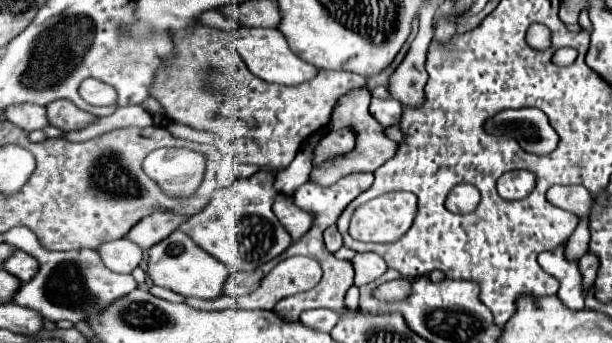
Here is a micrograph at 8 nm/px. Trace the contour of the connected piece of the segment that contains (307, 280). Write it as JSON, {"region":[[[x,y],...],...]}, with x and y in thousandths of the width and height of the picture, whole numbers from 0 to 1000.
{"region":[[[484,746],[484,752],[467,752],[467,758],[461,758],[461,764],[448,781],[448,793],[438,799],[438,805],[425,822],[422,845],[415,845],[415,851],[405,857],[405,863],[379,869],[379,863],[366,857],[366,863],[356,863],[356,869],[350,869],[350,875],[330,875],[330,869],[304,869],[304,863],[294,863],[294,857],[288,857],[288,851],[281,851],[281,845],[275,845],[275,840],[265,840],[265,834],[245,834],[245,857],[252,857],[255,869],[268,869],[268,875],[275,875],[275,880],[301,880],[301,886],[307,886],[307,892],[314,892],[314,898],[324,898],[324,904],[369,904],[369,898],[405,898],[405,904],[422,898],[422,904],[444,904],[454,875],[461,875],[461,869],[467,869],[467,863],[477,863],[477,857],[484,857],[484,851],[500,851],[500,845],[507,845],[516,822],[520,822],[520,764],[513,764],[510,752]]]}

